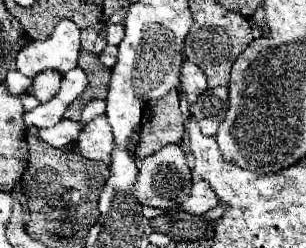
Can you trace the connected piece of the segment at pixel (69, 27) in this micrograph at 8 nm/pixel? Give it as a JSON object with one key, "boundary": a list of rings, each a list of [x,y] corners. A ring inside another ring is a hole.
{"boundary":[[[64,19],[64,21],[60,21],[56,25],[50,39],[46,39],[46,41],[30,41],[28,47],[18,51],[16,69],[20,73],[24,73],[26,77],[34,77],[36,73],[40,73],[44,69],[58,69],[60,73],[66,73],[76,65],[78,53],[80,53],[80,29],[72,21]]]}

